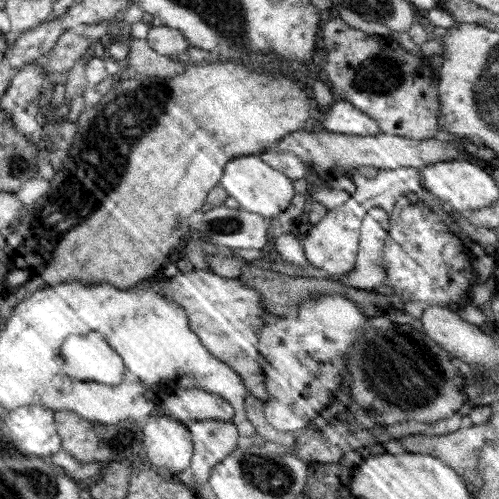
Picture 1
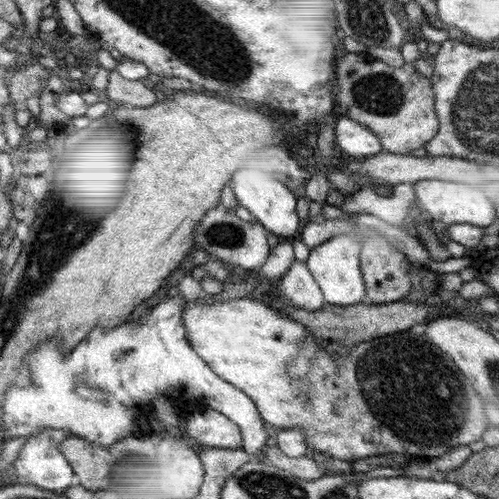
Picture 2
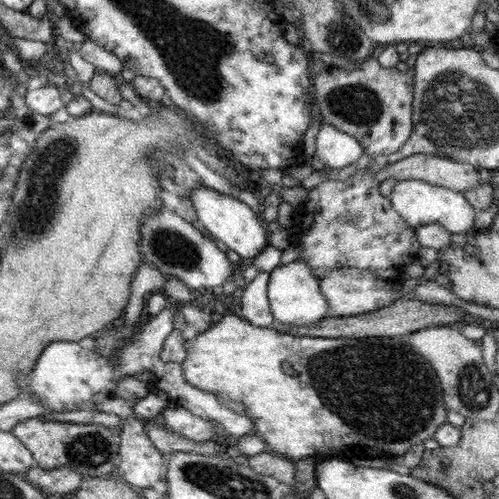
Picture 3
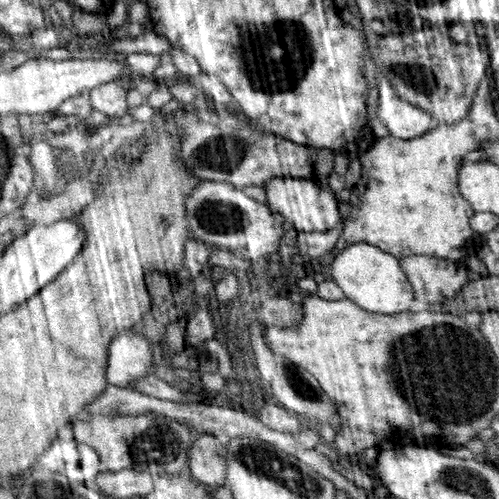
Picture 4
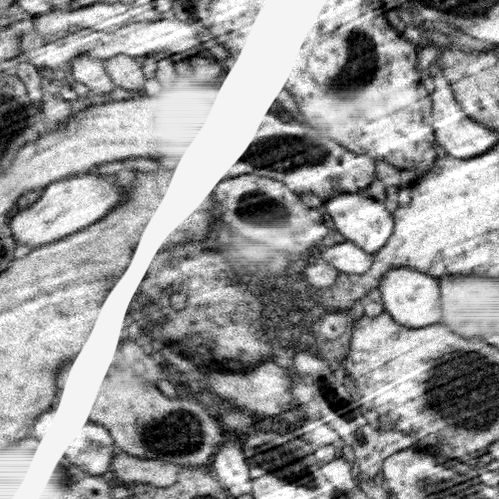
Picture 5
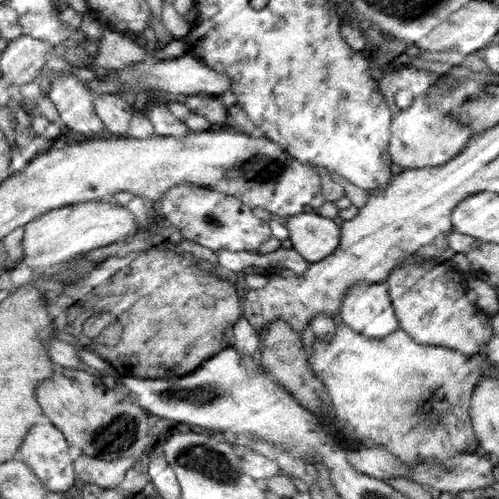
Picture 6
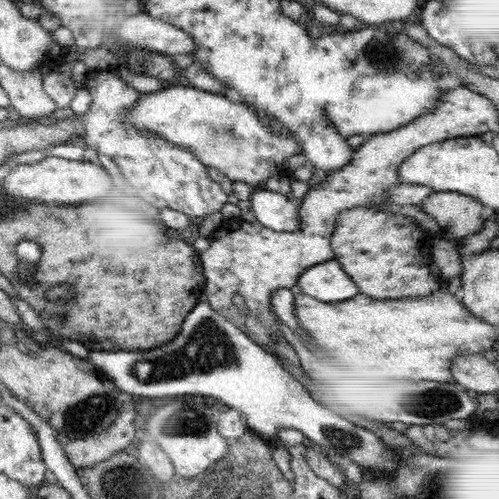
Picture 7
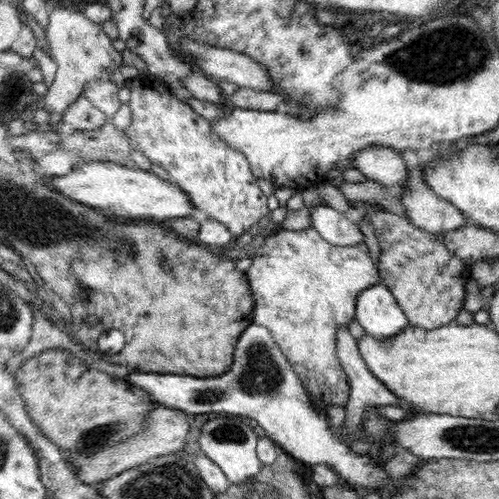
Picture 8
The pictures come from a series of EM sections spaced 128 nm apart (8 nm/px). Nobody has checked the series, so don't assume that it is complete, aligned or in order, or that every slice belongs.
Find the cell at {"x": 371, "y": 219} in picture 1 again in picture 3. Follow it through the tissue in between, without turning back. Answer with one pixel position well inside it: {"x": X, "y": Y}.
{"x": 355, "y": 293}

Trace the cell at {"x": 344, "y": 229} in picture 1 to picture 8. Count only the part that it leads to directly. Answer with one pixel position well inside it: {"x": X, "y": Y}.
{"x": 378, "y": 312}

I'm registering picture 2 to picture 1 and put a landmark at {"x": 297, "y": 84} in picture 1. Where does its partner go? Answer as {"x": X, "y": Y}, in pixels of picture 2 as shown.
{"x": 296, "y": 104}

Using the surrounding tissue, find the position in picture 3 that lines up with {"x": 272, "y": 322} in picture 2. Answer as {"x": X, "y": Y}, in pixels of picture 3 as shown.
{"x": 233, "y": 333}

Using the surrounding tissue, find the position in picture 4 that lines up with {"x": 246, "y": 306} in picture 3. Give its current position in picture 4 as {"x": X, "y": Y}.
{"x": 312, "y": 278}

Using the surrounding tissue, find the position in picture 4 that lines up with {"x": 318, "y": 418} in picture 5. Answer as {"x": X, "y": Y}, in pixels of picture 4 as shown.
{"x": 289, "y": 409}

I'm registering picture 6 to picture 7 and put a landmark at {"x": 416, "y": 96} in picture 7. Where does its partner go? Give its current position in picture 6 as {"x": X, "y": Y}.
{"x": 472, "y": 137}

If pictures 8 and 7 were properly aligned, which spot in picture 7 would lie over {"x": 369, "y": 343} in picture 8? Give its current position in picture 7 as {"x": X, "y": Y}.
{"x": 321, "y": 315}

